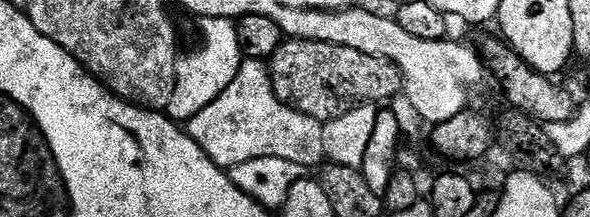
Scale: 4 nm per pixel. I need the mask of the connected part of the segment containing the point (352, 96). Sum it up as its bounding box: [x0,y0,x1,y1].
[268,38,404,124]

